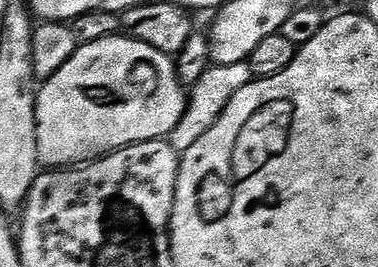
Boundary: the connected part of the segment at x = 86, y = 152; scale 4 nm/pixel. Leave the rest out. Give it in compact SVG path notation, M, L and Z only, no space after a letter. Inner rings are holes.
M116 36L97 40L93 44L79 46L73 52L73 56L65 64L61 64L59 71L52 78L46 79L38 87L35 100L35 119L37 120L37 156L40 167L43 168L70 168L80 164L94 162L97 158L104 158L114 150L123 150L138 142L152 142L158 138L166 139L177 128L181 116L187 107L188 91L182 80L178 78L176 59L165 52L157 52L157 48L149 48L149 44L141 44L141 40L133 40L126 36Z

